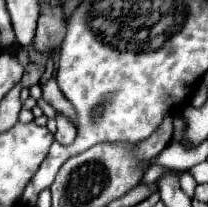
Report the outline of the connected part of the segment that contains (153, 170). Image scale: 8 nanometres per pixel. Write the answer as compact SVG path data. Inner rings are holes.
M150 166L148 170L146 170L146 174L144 174L144 180L142 182L146 182L146 184L150 184L150 182L156 182L160 176L164 176L164 174L170 174L170 172L176 172L176 174L180 174L178 170L168 170L168 168L164 168L164 166Z

